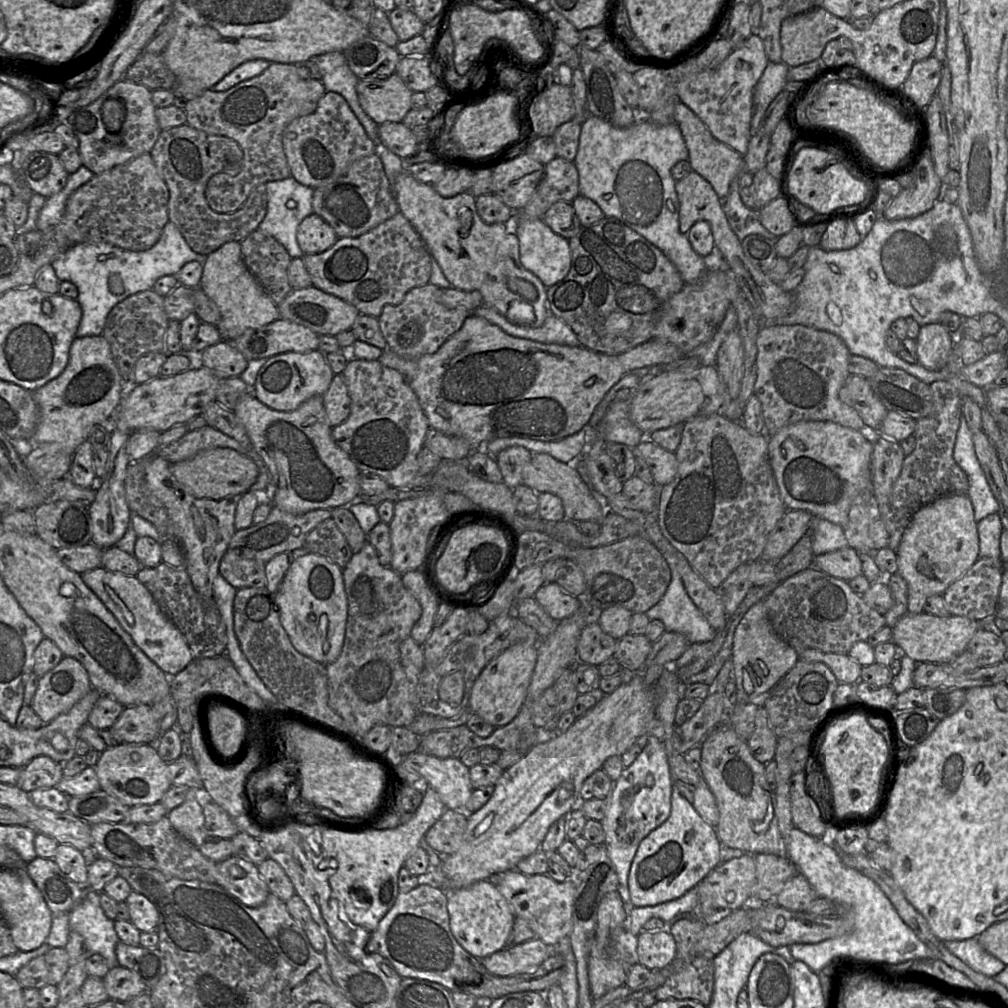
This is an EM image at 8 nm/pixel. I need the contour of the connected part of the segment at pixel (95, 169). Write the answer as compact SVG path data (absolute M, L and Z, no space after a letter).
M121 79L94 102L74 110L65 124L79 140L78 151L82 165L97 175L150 152L162 131L155 109L150 89Z

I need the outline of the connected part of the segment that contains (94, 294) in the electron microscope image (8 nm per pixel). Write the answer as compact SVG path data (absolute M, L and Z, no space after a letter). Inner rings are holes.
M168 221L158 242L148 250L130 251L105 242L82 243L69 248L51 265L59 281L70 281L78 289L76 300L82 308L82 318L76 338L82 338L101 335L108 314L118 303L133 294L153 289L160 277L176 276L187 262L195 260L204 265L206 256L194 252L177 226ZM112 274L118 274L122 280L124 292L120 295L114 295L109 290L108 279Z

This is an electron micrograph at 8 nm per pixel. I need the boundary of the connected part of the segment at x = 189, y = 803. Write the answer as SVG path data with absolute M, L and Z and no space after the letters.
M202 780L201 789L189 788L186 800L167 814L174 829L196 847L206 842L204 826Z

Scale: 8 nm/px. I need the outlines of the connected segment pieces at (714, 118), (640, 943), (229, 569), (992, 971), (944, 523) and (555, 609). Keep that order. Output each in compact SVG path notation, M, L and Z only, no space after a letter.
M753 33L741 46L735 48L718 67L688 75L679 83L679 99L689 107L707 126L712 135L727 144L741 155L746 155L751 138L753 116L753 91L761 78L769 60L761 38Z
M668 927L660 930L642 931L636 937L637 963L650 970L667 967L676 957L677 948Z
M228 549L220 561L219 574L236 589L263 588L266 587L265 564Z
M977 938L944 941L944 945L965 964L987 976L994 977L1006 967L1002 961L988 953Z
M967 494L944 495L921 507L905 529L896 553L897 573L904 578L908 587L908 612L922 613L929 596L942 595L948 586L968 571L979 558L978 527L969 496Z
M555 582L541 586L534 598L556 621L572 616L583 605L582 598L568 594Z

